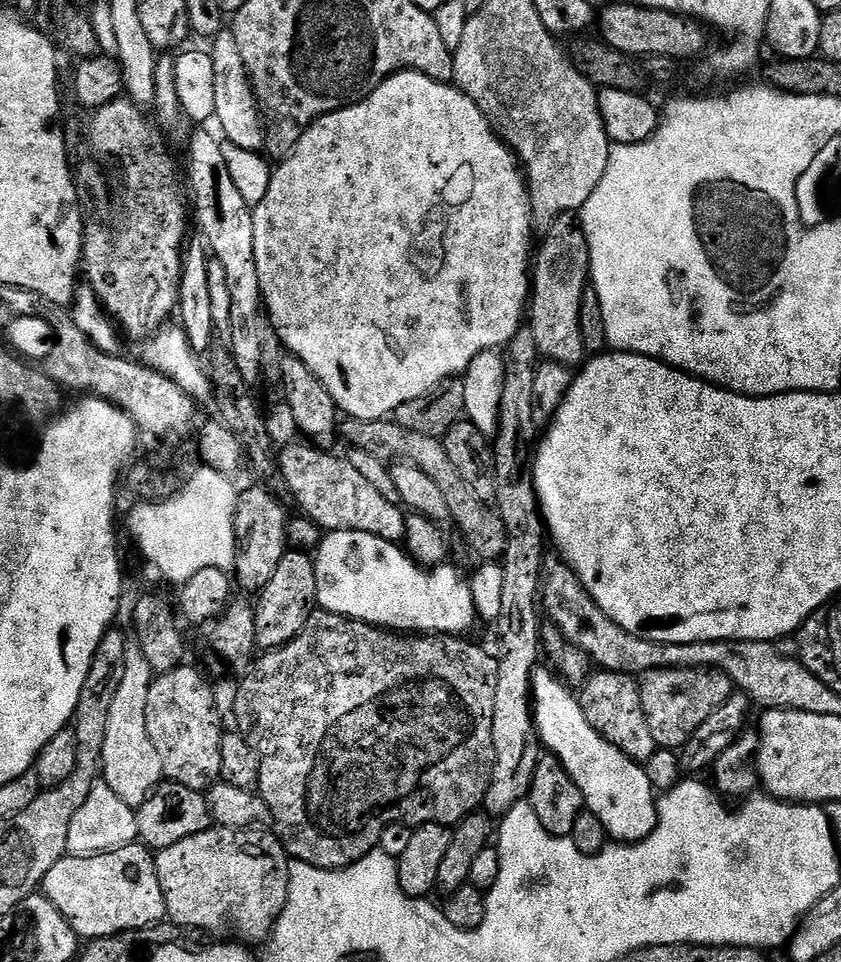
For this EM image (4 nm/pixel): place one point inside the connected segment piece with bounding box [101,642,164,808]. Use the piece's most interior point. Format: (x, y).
(131, 767)

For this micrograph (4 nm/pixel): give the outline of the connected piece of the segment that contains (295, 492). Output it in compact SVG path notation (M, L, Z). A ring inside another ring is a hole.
M311 443L288 444L279 449L278 457L283 477L290 488L290 497L303 515L328 532L365 532L383 540L403 541L404 518L400 504L389 502L350 466L343 455L335 456L320 446Z

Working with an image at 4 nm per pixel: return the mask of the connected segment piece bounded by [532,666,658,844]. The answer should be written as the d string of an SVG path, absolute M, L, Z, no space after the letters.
M544 666L537 667L532 674L532 699L534 701L534 719L536 721L536 734L545 749L562 762L564 769L574 778L578 790L582 790L587 811L602 822L609 837L621 844L637 844L645 840L656 829L657 793L652 787L648 777L648 769L643 763L631 760L626 754L610 742L590 722L586 722L586 714L580 709L580 701L574 695L573 689L560 679L555 671L547 672Z

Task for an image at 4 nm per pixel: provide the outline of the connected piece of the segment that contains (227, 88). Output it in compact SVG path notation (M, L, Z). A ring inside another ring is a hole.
M221 30L211 41L210 55L214 62L214 117L224 131L223 139L234 146L242 146L242 150L260 152L264 146L264 122L260 118L260 107L256 104L256 95L246 70L246 62L242 62L242 53L238 51L238 42L234 42L234 34L230 30Z

